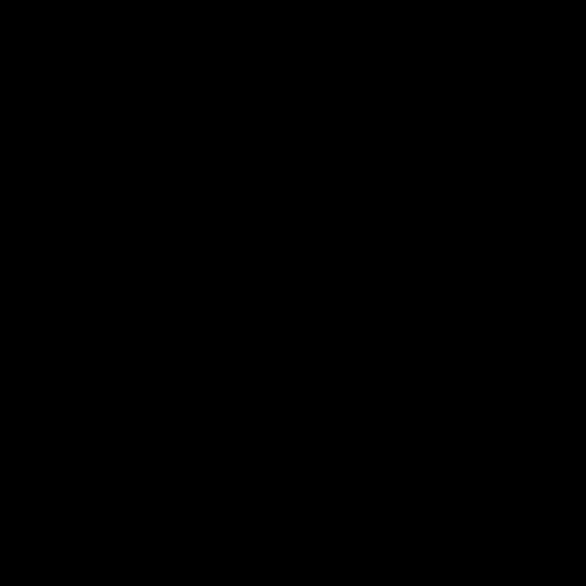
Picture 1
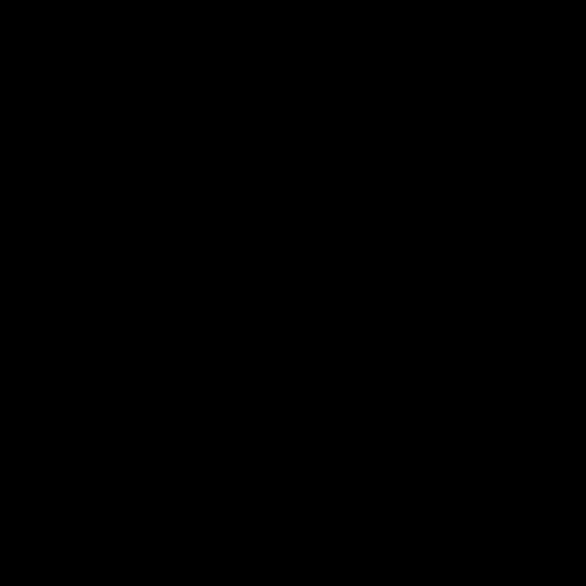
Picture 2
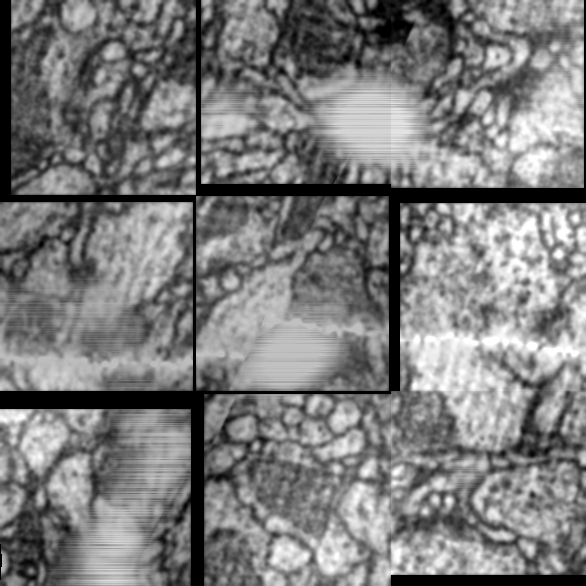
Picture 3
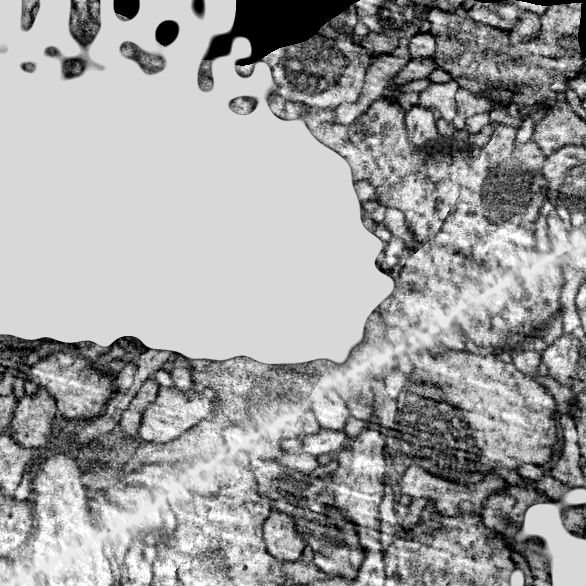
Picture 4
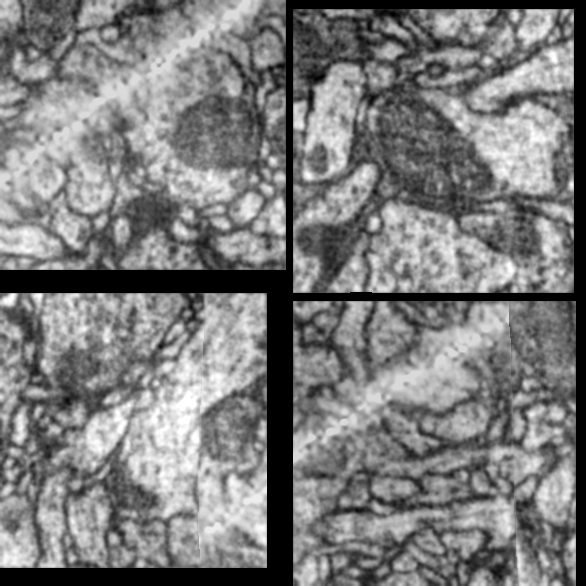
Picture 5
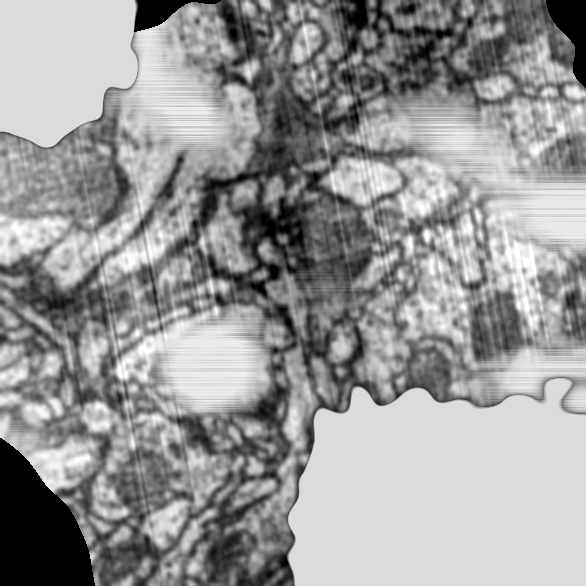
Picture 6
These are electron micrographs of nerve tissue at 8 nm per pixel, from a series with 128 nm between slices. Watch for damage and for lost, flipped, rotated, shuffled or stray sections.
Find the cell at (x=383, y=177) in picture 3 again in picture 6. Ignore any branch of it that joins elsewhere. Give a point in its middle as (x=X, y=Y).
(x=277, y=333)

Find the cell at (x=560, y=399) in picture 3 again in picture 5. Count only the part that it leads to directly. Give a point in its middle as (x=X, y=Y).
(x=537, y=20)

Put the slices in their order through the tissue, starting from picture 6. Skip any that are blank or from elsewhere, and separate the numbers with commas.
6, 5, 4, 3

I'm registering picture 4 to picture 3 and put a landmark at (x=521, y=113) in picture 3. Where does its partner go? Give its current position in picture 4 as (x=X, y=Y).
(x=529, y=127)

